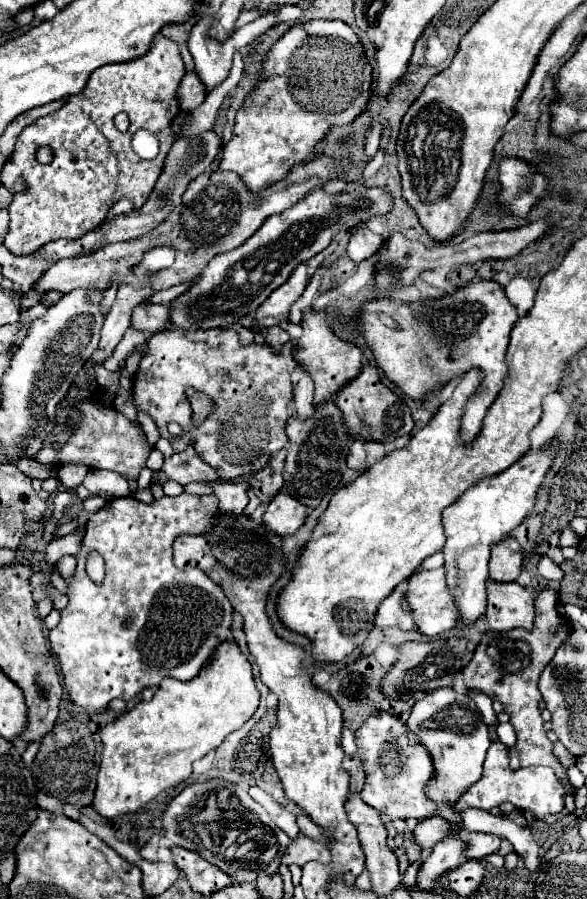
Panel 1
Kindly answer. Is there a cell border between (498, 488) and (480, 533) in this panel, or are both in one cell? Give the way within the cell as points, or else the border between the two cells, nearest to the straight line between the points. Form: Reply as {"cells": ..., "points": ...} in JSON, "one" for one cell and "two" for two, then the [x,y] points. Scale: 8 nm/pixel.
{"cells":"one","points":[[486,511]]}

